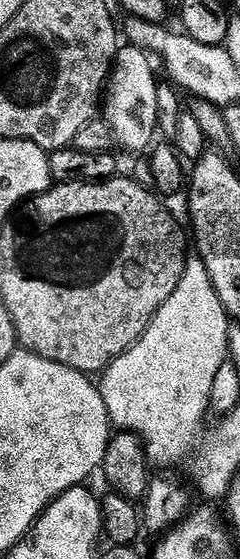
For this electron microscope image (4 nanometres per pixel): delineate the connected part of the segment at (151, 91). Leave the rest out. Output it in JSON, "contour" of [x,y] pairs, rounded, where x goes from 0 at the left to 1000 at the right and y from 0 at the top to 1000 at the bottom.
{"contour":[[[521,79],[496,86],[433,170],[425,202],[475,238],[488,258],[550,270],[621,268],[658,234],[663,143],[633,120],[638,107],[604,89]]]}

